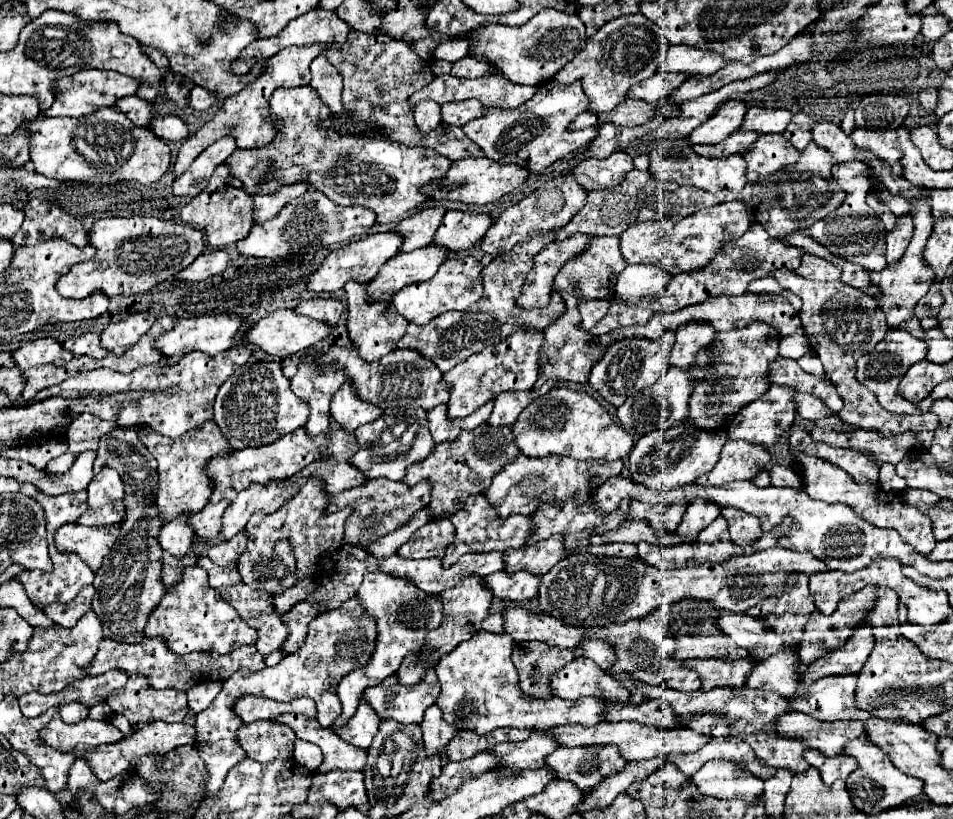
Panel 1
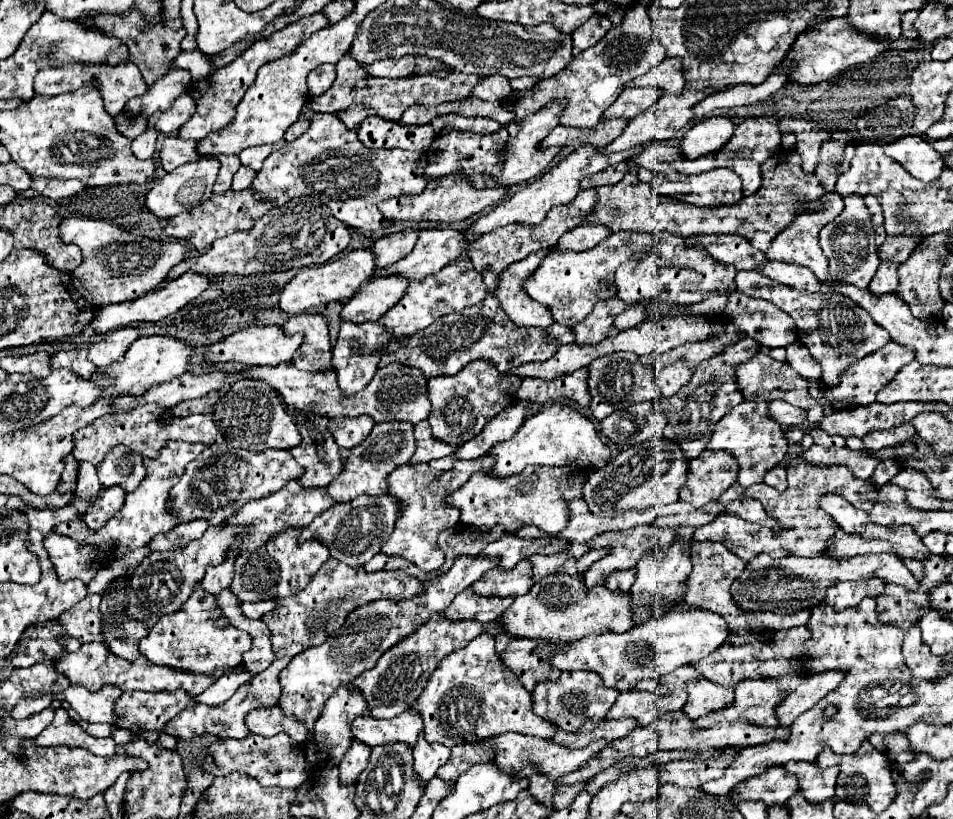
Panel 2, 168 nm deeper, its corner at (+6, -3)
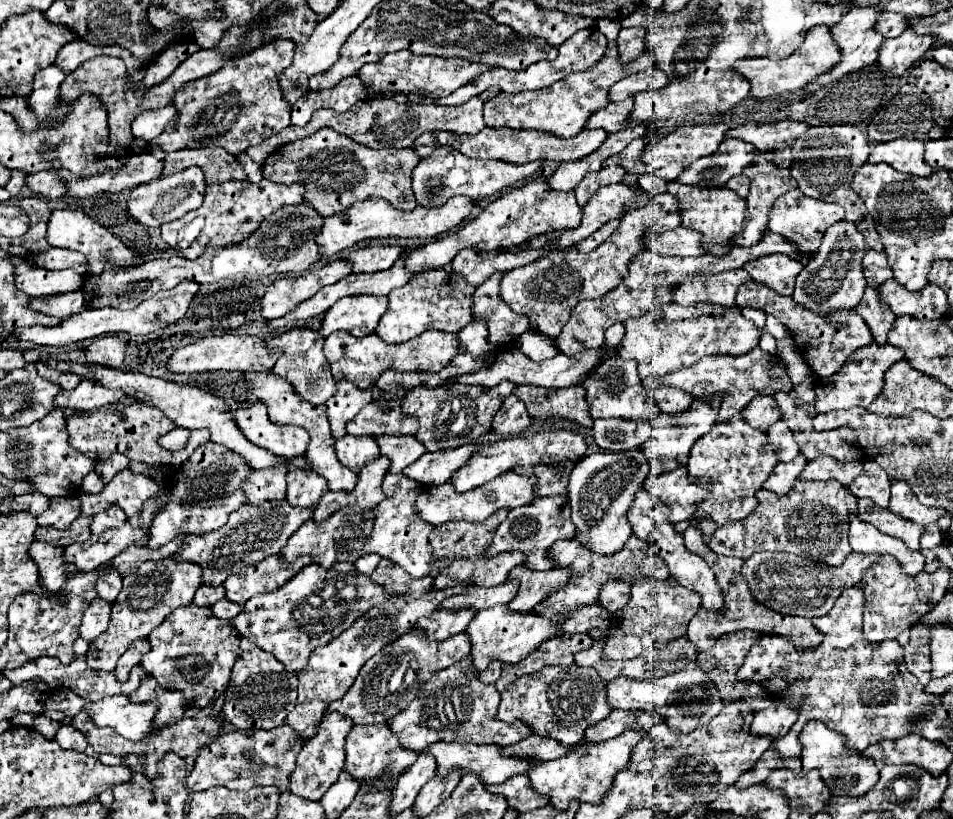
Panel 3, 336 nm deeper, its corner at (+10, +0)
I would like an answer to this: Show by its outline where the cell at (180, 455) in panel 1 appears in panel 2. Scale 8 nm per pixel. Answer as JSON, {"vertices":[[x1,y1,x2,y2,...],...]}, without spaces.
{"vertices":[[183,441,165,443,157,459,145,459,143,465,147,467,147,475,135,491,125,495,125,503,121,511,113,519,109,519,109,523,105,523,101,531,95,531,83,543,99,545,103,549,113,549,117,545,123,545,125,549,135,549,149,543,157,533,169,533,177,525,177,515,169,511,169,491,183,475,183,469,187,467,187,463,197,459,203,449,205,445,201,443,183,443]]}

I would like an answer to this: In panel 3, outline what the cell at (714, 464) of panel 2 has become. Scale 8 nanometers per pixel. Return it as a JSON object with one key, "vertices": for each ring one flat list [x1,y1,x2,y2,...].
{"vertices":[[677,468,675,472,661,474,659,478,647,478,645,490,671,510,669,522,673,524,693,518,697,502,709,496,707,488,701,488,689,480,687,468]]}

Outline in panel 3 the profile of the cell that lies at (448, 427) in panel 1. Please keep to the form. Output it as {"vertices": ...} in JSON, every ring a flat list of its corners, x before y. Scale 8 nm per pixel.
{"vertices":[[379,436,375,438,381,454,391,460,389,472,401,472,405,466,419,460,427,450,413,436]]}

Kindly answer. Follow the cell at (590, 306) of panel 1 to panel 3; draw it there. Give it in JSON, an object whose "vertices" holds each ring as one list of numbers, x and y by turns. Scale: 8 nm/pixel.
{"vertices":[[671,194,653,196,643,208,629,210,621,218,621,226,593,252,581,254,575,250,555,250,537,258,537,262,533,264,505,272,501,278,501,298,513,312,529,318,533,332,555,338,567,324,569,314,577,306,577,302,599,298,621,282,621,278,627,274,631,258,645,248,643,232,667,232,677,226,681,226,679,200]]}

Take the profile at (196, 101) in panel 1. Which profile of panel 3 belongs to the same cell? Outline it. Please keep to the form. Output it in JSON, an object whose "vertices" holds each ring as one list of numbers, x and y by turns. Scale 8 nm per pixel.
{"vertices":[[171,104,165,106,165,108,161,108,161,110,141,112,141,116,137,116,133,120,131,132,133,132,135,138,151,142,153,138,157,138,163,132,165,124,171,122,171,120,175,120,175,118,177,118,177,112,175,112,175,108]]}

